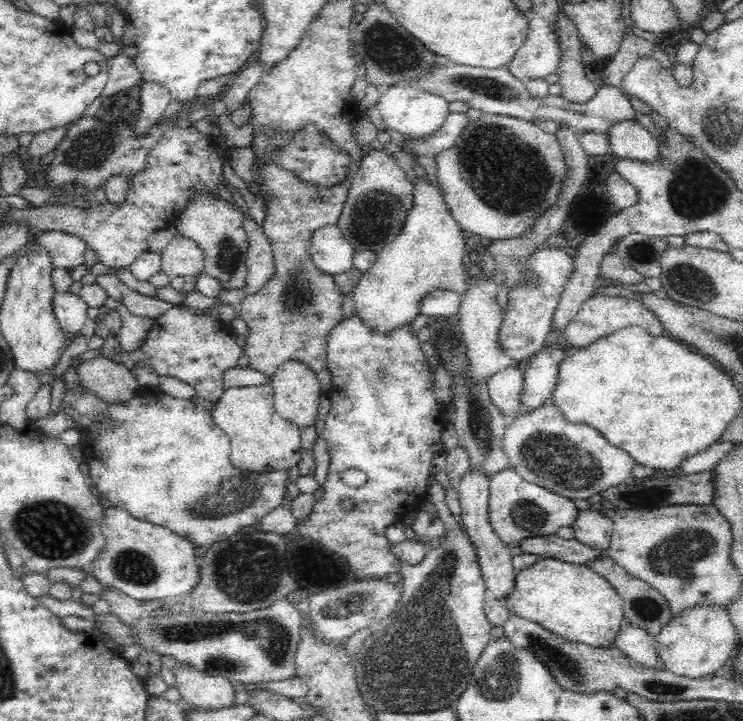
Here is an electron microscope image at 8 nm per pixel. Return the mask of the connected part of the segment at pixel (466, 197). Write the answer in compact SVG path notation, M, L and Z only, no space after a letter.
M482 114L466 125L454 147L441 151L435 160L438 185L456 222L464 232L491 241L522 237L530 231L536 220L556 204L567 175L562 145L555 134L542 131L532 121L511 116Z

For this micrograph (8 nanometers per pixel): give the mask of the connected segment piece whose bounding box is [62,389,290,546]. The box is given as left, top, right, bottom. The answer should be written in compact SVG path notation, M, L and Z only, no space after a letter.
M88 389L86 392L66 394L62 406L68 410L70 418L77 420L77 426L79 426L79 431L81 432L79 446L86 458L84 469L93 482L93 485L96 485L96 490L100 492L100 495L108 498L114 507L124 508L133 518L157 526L168 527L172 532L179 534L181 538L186 538L190 543L196 544L196 546L210 546L210 544L221 542L226 538L234 536L235 532L238 532L244 526L256 525L268 512L290 504L288 503L288 489L286 489L286 486L290 484L290 468L287 470L273 470L266 474L258 474L238 470L236 467L233 467L230 462L228 435L212 421L211 414L206 412L206 409L202 408L202 406L194 406L189 400L176 400L176 398L166 395L164 392L156 393L148 390L138 390L136 396L127 403L105 403L99 395Z

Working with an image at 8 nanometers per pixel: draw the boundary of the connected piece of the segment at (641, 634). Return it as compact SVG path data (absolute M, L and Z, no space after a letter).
M624 623L616 635L615 645L642 666L655 668L658 662L657 637L653 637L648 631L638 626Z

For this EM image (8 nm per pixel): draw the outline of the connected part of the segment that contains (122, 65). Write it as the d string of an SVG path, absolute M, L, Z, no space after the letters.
M120 50L113 58L107 60L109 78L103 91L82 114L83 117L95 115L104 98L114 96L120 90L129 89L134 84L141 83L141 75L137 70L135 60L129 58Z

